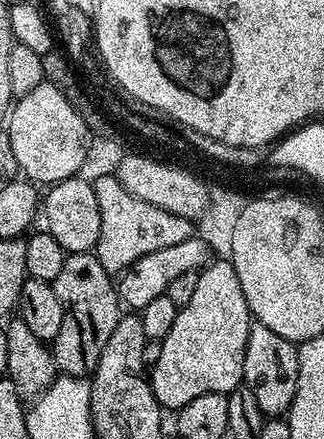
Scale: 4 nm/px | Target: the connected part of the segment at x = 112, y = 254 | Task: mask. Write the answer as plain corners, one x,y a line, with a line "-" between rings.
108,172
100,179
92,182
94,196
98,196
98,216
102,216
102,228
98,232
96,259
113,276
121,270
132,266
134,260
146,256
150,252
158,252
158,248
170,248
170,244
182,244
182,240
193,237
193,223
187,218
179,218
162,208
154,208
154,204
146,204
126,192
116,178
115,173

